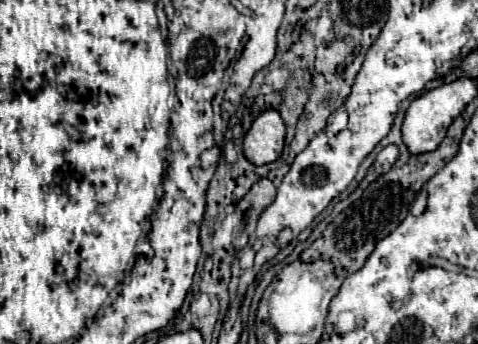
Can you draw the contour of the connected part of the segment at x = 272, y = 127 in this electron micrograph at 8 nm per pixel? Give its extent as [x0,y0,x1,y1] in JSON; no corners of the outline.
[243,110,285,166]

